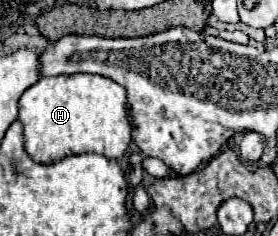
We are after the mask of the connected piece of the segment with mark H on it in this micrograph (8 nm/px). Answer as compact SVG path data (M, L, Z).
M101 75L41 77L21 95L19 121L25 129L25 149L39 163L53 163L79 153L99 153L107 159L119 159L131 143L125 89Z

